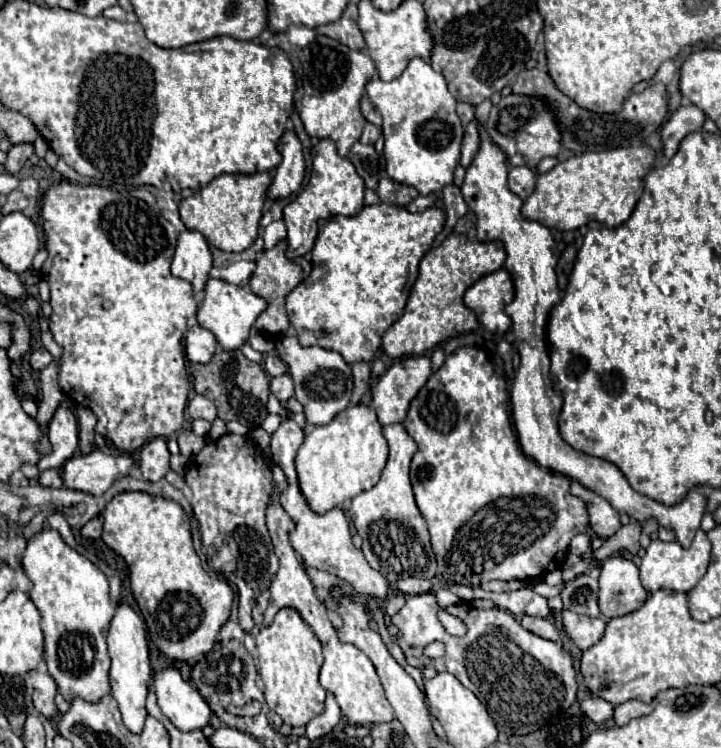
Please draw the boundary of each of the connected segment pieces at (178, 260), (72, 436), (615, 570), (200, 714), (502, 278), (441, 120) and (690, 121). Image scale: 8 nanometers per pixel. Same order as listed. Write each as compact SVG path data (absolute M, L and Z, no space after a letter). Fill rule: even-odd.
M189 229L181 231L171 261L171 273L175 277L193 283L195 295L201 295L209 279L211 267L213 267L213 259L205 237L199 231L189 231Z
M65 399L61 403L61 407L55 411L55 415L49 423L47 437L49 437L49 443L51 443L51 453L41 457L41 461L37 463L39 471L45 471L49 467L59 469L77 451L77 445L79 445L77 417L73 413L73 403L71 401Z
M609 557L601 565L601 575L599 575L599 609L605 617L623 617L627 613L637 611L647 599L647 591L643 589L639 581L639 569L631 559L625 557Z
M163 669L153 675L153 689L161 713L179 729L195 731L209 725L213 715L201 693L185 683L177 669Z
M499 269L473 283L463 295L463 303L475 313L477 321L489 333L503 336L511 327L511 319L503 313L503 309L513 301L513 295L515 289L509 273Z
M415 57L409 61L399 79L389 83L371 79L365 89L371 103L383 117L383 157L389 179L401 185L411 185L421 195L437 193L445 185L451 185L453 171L459 165L463 125L455 113L457 101L449 93L445 77L427 61Z
M681 105L671 113L671 117L661 127L661 141L663 141L663 155L673 157L681 139L687 133L701 131L705 121L705 113L693 105Z

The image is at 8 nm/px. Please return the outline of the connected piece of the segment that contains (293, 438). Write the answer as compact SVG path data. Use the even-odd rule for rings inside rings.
M285 419L279 429L271 435L271 453L273 461L285 471L289 481L297 481L295 455L303 443L303 431L293 419Z

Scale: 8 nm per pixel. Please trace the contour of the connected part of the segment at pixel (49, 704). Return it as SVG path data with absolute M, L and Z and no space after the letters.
M31 671L27 677L27 691L33 697L35 709L45 715L47 719L53 719L57 715L57 705L55 705L55 683L47 673L37 673Z

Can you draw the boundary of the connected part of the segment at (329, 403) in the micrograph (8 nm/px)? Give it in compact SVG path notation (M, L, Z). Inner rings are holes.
M283 335L277 343L277 353L289 367L289 375L295 381L295 399L305 407L307 423L327 425L337 413L347 409L353 391L353 377L351 367L339 353L321 347L301 347L295 335Z

